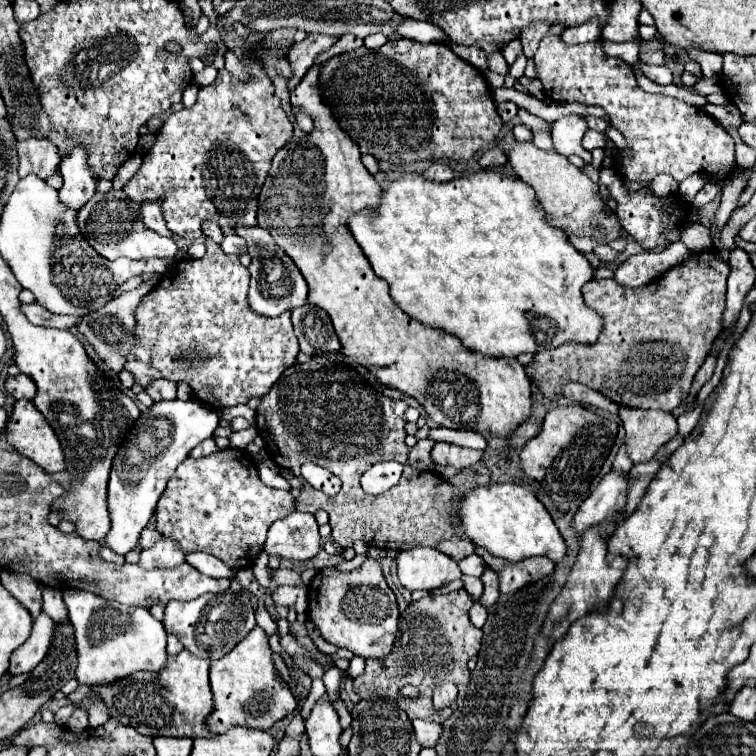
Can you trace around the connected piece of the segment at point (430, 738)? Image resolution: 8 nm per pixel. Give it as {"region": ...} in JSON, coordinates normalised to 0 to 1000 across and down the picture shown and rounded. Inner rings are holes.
{"region":[[[548,952],[548,968],[550,976],[558,987],[577,987],[579,976],[585,971],[585,960],[574,958],[574,955],[563,955],[563,952]]]}

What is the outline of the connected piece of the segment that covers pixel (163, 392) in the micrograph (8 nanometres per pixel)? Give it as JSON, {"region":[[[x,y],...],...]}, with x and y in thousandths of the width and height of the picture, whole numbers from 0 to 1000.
{"region":[[[206,503],[201,508],[196,508],[190,513],[201,529],[230,529],[233,526],[233,508],[230,505],[222,505],[222,503]]]}

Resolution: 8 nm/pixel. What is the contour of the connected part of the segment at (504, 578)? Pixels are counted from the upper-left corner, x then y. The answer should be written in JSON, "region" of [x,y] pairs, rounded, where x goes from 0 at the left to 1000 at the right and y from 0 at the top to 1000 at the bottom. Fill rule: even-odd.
{"region":[[[630,722],[630,733],[640,738],[640,743],[661,762],[664,786],[677,786],[683,783],[683,778],[690,778],[693,772],[701,772],[704,767],[712,767],[714,762],[725,762],[733,754],[733,743],[720,735],[698,738],[690,743],[669,743],[667,738],[651,735],[638,722]]]}

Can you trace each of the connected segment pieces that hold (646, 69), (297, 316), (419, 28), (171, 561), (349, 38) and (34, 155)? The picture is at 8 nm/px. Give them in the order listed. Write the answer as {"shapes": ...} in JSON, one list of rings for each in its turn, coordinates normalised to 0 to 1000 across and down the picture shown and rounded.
{"shapes":[[[[844,82],[844,93],[868,111],[889,111],[889,95],[881,87],[862,87],[862,85]]],[[[407,399],[397,407],[389,407],[386,429],[389,429],[389,442],[397,452],[397,463],[402,468],[418,471],[450,463],[450,452],[442,439],[439,423],[426,407],[413,405]]],[[[534,26],[526,37],[524,45],[532,50],[545,50],[553,56],[571,56],[571,53],[585,53],[590,56],[590,45],[579,40],[574,32],[556,29],[556,26]]],[[[214,709],[212,717],[206,717],[204,725],[198,728],[188,728],[183,746],[188,751],[233,751],[243,743],[246,733],[238,730],[238,725],[233,725],[230,714],[220,714],[220,709]]],[[[455,45],[455,48],[450,48],[450,50],[444,53],[444,58],[437,63],[437,71],[439,71],[439,77],[442,77],[444,71],[452,71],[452,69],[458,69],[458,66],[468,66],[468,63],[474,63],[474,61],[479,61],[479,50],[471,50],[471,48],[466,48],[466,45]]],[[[37,183],[37,185],[26,185],[21,196],[26,206],[26,220],[24,220],[26,235],[32,235],[34,230],[48,230],[56,238],[61,238],[63,233],[74,230],[79,206],[74,201],[74,193],[66,185]]]]}

